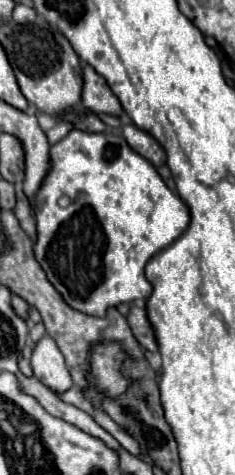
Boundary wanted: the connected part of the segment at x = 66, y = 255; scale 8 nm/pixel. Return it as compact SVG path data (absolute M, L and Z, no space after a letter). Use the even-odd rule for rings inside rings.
M73 128L61 142L51 146L49 158L49 172L33 198L37 222L33 252L47 280L63 296L67 306L87 316L105 316L113 306L147 300L153 286L145 278L145 264L187 230L191 220L187 204L165 186L157 170L143 156L133 152L115 134L91 134Z

